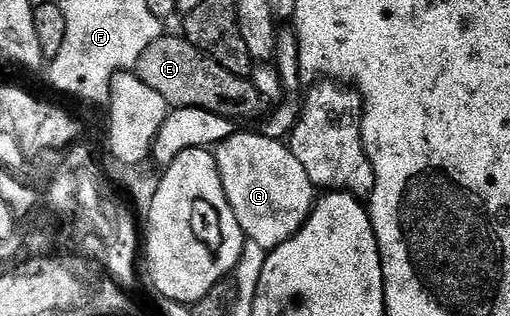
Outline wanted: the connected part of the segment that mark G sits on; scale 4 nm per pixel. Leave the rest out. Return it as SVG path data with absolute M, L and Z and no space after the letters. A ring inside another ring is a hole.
M238 130L217 146L216 155L224 192L247 241L269 250L288 242L306 225L316 203L316 189L289 146L254 132Z

